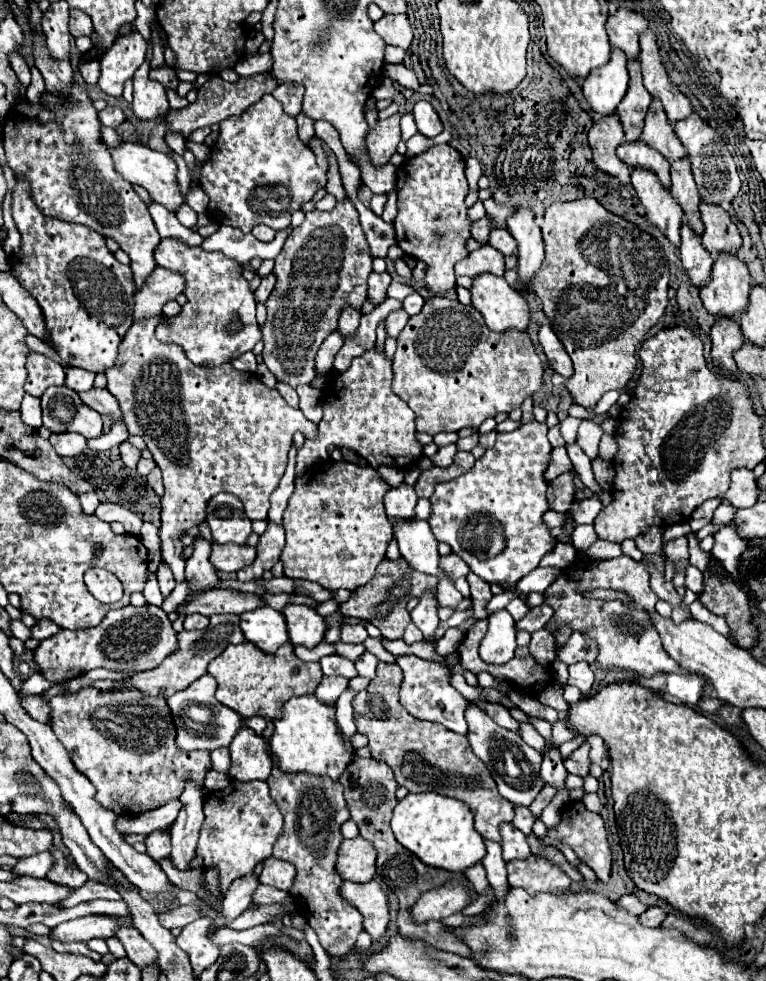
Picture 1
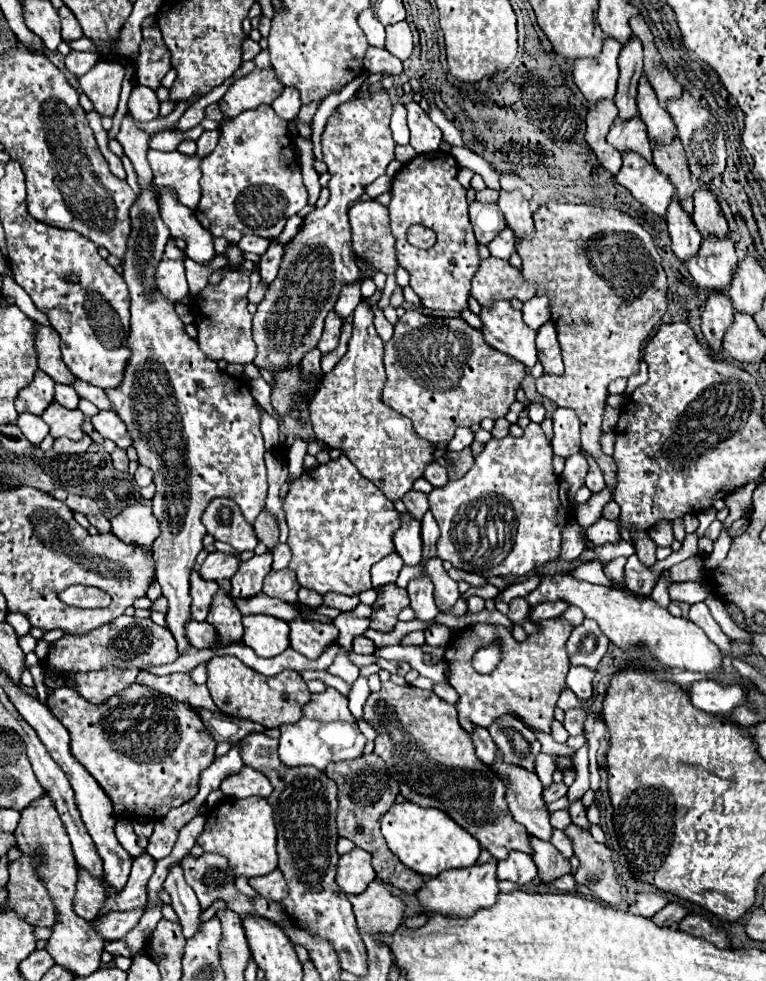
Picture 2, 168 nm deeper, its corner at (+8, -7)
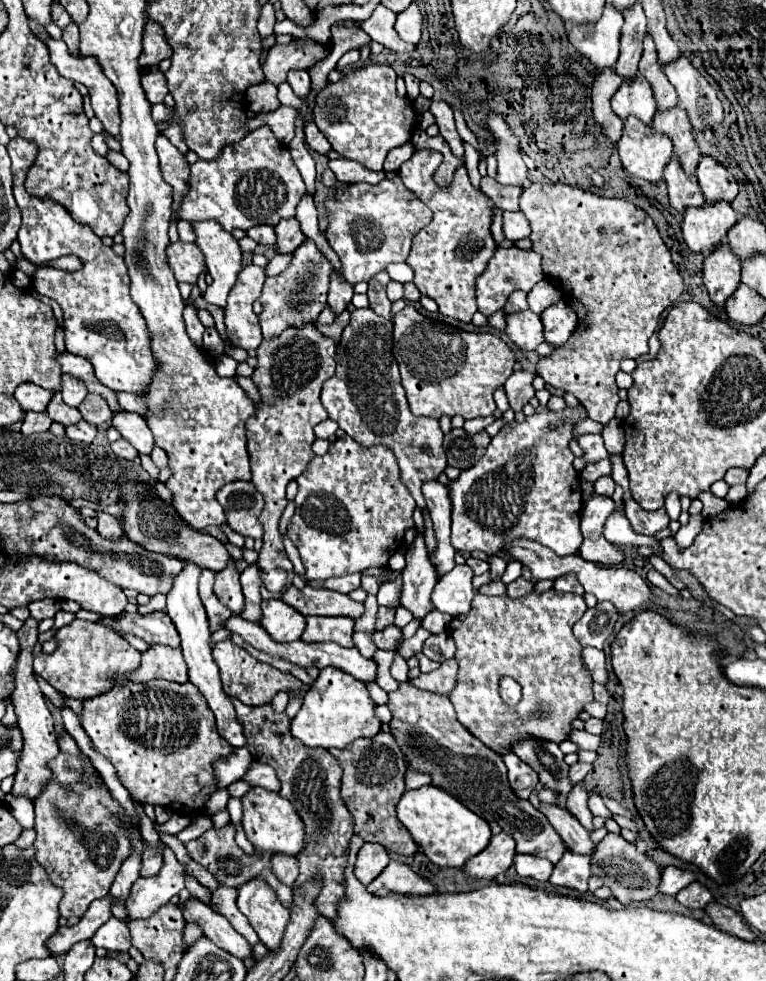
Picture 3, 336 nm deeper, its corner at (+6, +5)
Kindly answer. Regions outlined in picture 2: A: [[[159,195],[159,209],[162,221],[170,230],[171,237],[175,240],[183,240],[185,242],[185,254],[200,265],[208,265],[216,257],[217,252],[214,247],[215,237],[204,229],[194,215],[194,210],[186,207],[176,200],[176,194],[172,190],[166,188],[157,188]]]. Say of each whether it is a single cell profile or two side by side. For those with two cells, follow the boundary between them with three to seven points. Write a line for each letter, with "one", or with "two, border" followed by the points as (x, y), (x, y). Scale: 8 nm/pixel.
A: one

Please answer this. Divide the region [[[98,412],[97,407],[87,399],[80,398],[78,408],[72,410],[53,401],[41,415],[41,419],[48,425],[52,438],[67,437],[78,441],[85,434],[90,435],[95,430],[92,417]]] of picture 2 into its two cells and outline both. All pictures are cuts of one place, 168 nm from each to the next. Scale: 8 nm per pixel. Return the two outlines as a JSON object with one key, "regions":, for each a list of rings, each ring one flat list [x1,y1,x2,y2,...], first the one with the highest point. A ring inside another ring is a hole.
{"regions":[[[81,399,78,405,78,409,83,413,83,431,86,435,90,435,95,430,92,423,92,417,96,416,99,412,97,407,90,403,87,399]],[[53,401,41,415,41,419,48,425,49,435,52,438,67,437,72,441,78,441,85,435,83,413,78,408,71,410]]]}

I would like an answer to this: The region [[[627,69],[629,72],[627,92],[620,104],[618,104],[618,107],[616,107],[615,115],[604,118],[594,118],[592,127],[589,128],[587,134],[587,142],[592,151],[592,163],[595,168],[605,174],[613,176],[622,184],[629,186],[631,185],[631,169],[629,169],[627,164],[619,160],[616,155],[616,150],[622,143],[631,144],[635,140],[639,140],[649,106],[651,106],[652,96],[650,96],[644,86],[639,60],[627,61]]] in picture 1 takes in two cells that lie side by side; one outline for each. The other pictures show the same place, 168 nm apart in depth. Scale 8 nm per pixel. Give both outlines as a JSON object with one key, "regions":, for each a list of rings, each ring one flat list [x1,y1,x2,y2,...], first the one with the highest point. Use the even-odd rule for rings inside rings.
{"regions":[[[639,60,627,61,627,69,629,72,627,92,616,107,615,116,618,116,623,127,623,143,631,144,639,140,642,134,652,96,644,86]],[[618,116,594,118,587,134,595,168,613,176,626,186,631,185,631,169,619,160,616,150,624,141,624,131]]]}

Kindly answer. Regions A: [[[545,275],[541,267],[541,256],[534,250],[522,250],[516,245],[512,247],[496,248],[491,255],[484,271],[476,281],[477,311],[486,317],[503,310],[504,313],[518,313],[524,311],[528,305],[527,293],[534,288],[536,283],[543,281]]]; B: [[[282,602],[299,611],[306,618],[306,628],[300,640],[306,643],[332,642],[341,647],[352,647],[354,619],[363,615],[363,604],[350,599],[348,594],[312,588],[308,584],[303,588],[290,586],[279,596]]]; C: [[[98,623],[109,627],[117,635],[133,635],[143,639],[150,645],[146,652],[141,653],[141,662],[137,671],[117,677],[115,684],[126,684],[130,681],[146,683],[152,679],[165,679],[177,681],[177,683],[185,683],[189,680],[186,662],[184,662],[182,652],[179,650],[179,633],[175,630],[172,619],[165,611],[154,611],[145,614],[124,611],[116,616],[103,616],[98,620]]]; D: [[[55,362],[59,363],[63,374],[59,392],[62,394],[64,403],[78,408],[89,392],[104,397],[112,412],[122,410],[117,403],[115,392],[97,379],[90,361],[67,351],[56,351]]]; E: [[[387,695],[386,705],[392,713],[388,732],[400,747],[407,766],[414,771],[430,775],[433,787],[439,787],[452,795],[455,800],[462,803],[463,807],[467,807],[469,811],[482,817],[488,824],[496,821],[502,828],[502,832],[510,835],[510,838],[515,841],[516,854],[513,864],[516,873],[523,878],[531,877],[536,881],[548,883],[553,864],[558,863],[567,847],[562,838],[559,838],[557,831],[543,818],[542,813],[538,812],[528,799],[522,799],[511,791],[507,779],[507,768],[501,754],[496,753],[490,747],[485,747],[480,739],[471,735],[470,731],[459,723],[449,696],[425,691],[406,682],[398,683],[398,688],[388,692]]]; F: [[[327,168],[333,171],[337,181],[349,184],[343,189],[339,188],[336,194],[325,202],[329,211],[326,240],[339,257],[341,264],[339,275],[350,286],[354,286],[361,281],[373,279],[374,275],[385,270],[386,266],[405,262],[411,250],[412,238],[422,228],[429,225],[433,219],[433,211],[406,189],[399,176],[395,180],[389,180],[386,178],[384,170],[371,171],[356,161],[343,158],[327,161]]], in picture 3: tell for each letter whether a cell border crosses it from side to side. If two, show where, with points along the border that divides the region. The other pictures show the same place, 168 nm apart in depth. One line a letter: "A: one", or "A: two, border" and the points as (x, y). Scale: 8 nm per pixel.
A: two, border (526, 293), (521, 288), (517, 288), (505, 300), (502, 309)
B: two, border (305, 617), (308, 615), (344, 615), (350, 616), (353, 619)
C: two, border (150, 646), (152, 644), (162, 644), (178, 648)
D: two, border (63, 374), (72, 374), (89, 391)
E: two, border (516, 852), (536, 854), (548, 858), (553, 863)
F: two, border (385, 178), (376, 183), (358, 181), (349, 184)

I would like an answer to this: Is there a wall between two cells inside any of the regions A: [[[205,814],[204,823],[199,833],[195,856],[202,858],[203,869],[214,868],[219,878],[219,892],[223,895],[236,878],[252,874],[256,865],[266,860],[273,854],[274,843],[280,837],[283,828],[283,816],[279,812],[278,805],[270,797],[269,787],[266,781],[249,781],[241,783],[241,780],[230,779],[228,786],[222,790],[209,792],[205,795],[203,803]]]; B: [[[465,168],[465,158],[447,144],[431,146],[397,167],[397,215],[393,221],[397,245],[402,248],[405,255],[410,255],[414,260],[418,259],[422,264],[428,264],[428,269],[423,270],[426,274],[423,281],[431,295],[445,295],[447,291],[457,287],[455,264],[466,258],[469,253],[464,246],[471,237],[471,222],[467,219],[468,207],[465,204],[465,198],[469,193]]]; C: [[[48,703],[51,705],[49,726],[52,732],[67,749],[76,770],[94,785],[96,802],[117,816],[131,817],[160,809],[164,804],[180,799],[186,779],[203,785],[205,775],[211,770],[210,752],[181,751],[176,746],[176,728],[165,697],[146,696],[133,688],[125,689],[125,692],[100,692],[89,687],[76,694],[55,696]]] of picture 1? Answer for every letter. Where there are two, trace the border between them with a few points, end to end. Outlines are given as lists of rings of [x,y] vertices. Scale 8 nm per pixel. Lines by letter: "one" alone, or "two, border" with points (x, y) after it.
A: one
B: one
C: one

